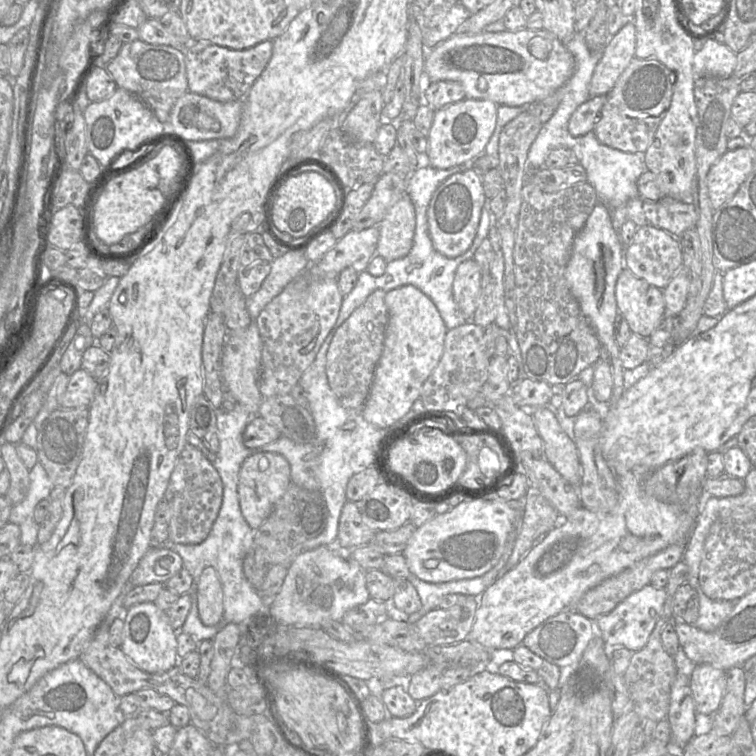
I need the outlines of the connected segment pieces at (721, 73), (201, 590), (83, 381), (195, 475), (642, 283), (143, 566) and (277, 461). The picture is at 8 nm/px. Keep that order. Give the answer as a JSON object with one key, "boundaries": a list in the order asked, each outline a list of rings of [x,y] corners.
{"boundaries":[[[[705,39],[701,50],[695,52],[693,72],[696,77],[729,77],[737,64],[737,55],[726,44]]],[[[208,566],[203,569],[196,586],[196,601],[200,620],[206,626],[223,622],[223,590],[216,570]]],[[[80,368],[69,376],[65,393],[60,400],[61,408],[89,407],[94,400],[99,381]]],[[[187,443],[176,460],[162,499],[167,505],[168,541],[188,545],[203,542],[217,518],[222,498],[219,473],[200,450]]],[[[623,269],[615,287],[620,313],[635,334],[648,339],[666,314],[663,290]]],[[[151,548],[140,560],[129,578],[132,586],[165,583],[183,568],[178,553],[165,548]]],[[[259,452],[244,460],[238,476],[238,497],[241,513],[252,529],[263,524],[291,483],[290,464],[279,453]]]]}

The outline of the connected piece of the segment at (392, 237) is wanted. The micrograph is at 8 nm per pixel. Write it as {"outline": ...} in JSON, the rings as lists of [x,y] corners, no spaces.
{"outline":[[[409,195],[395,203],[378,225],[379,240],[376,255],[386,262],[408,255],[416,228],[415,207]]]}

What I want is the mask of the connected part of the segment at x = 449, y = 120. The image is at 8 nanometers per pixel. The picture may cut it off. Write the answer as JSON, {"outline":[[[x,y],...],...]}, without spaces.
{"outline":[[[464,99],[436,110],[428,135],[427,157],[434,168],[448,169],[484,153],[497,121],[498,105],[489,100]]]}

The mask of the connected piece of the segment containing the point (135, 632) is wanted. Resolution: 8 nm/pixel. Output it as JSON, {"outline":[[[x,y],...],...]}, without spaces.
{"outline":[[[153,602],[135,604],[124,613],[123,642],[120,649],[136,667],[147,673],[166,672],[179,661],[177,631],[169,624],[164,611]]]}

